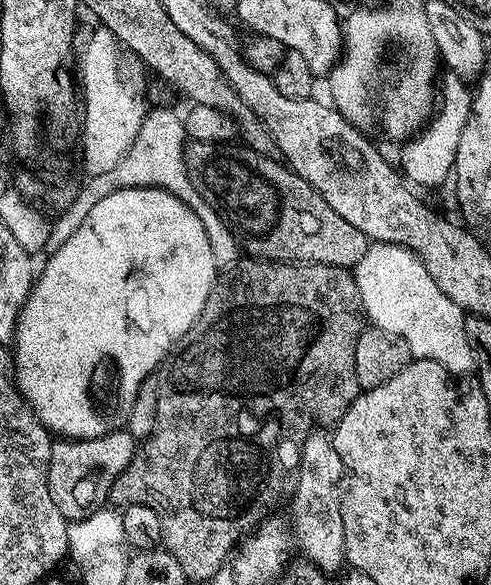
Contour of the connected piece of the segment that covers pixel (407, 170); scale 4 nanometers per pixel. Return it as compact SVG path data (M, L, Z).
M447 72L442 75L437 94L437 107L430 120L400 147L402 148L400 171L416 187L439 186L452 175L463 126L469 123L472 112L472 91L464 82L467 83L458 73Z

